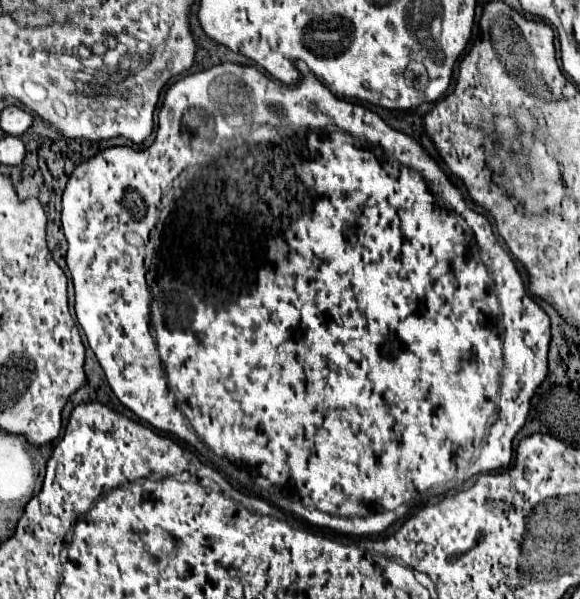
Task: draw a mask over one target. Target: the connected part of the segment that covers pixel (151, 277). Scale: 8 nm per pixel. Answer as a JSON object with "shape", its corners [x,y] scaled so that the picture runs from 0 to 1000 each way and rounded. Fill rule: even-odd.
{"shape":[[[390,104],[310,130],[286,150],[276,180],[272,224],[259,244],[190,244],[128,280],[107,327],[107,381],[117,397],[114,441],[131,481],[131,531],[200,664],[241,701],[252,701],[276,721],[300,725],[328,745],[341,745],[348,735],[355,748],[341,758],[372,775],[369,781],[403,808],[424,818],[445,818],[428,825],[507,855],[541,878],[572,881],[586,891],[659,891],[686,868],[683,855],[672,851],[707,838],[717,825],[766,805],[781,810],[776,805],[779,798],[786,798],[786,805],[800,805],[831,788],[876,781],[883,768],[883,735],[907,708],[917,658],[924,658],[924,648],[945,628],[945,581],[952,568],[948,531],[907,487],[903,467],[881,424],[860,401],[845,364],[807,344],[797,317],[772,297],[762,274],[745,264],[717,230],[679,217],[648,187],[621,174],[576,164],[569,150],[545,127],[538,127],[538,120],[524,124],[517,140],[493,144],[452,124],[441,110]],[[321,194],[324,207],[348,207],[348,214],[321,210]],[[481,207],[495,207],[495,227],[509,239],[514,260],[503,260],[503,267],[490,267],[490,214]],[[334,224],[345,224],[362,237],[393,237],[397,250],[376,250],[376,257],[355,254],[345,267],[331,270],[338,264],[331,260]],[[379,421],[386,424],[386,461],[372,461],[372,467],[359,474],[359,497],[366,494],[369,508],[352,508],[345,494],[352,494],[355,467],[369,464],[372,447],[379,447]]]}

